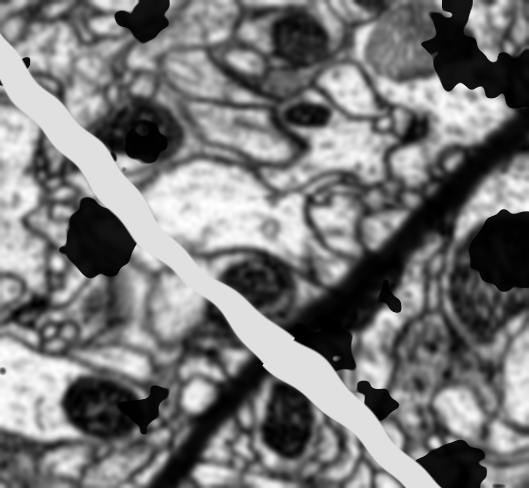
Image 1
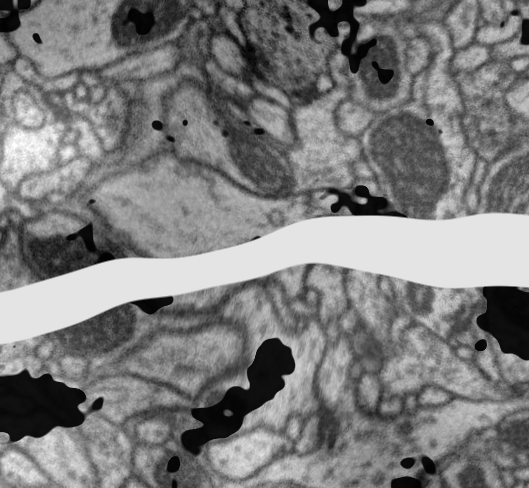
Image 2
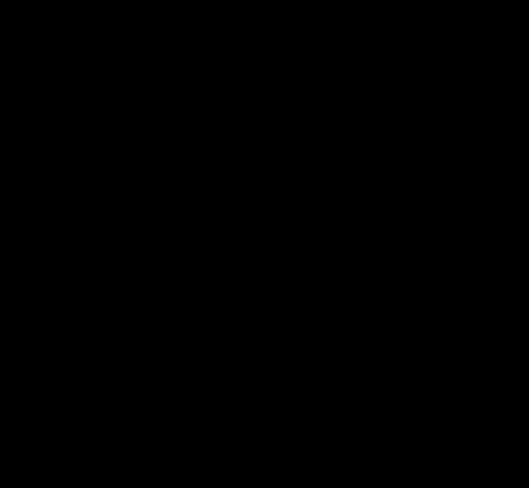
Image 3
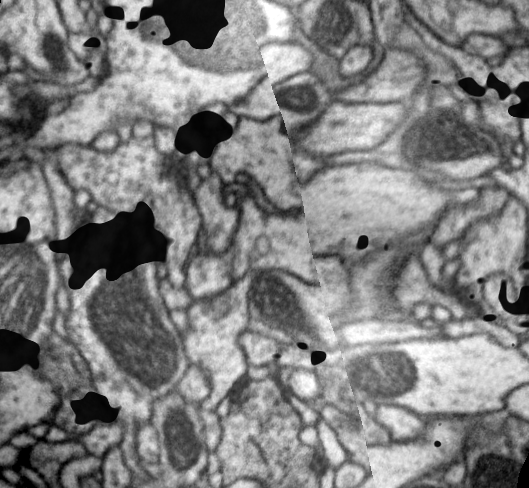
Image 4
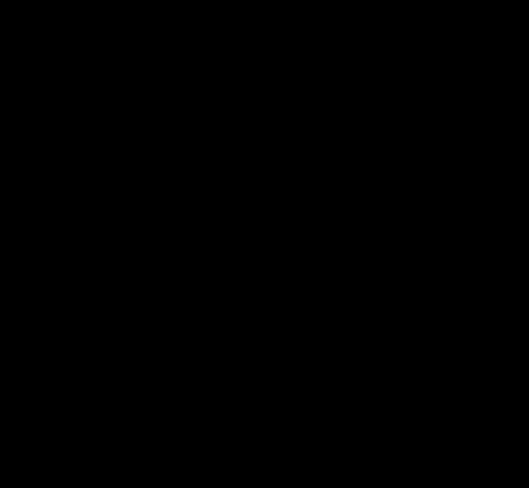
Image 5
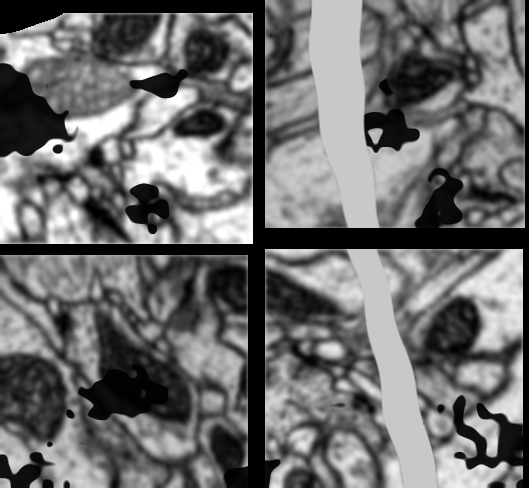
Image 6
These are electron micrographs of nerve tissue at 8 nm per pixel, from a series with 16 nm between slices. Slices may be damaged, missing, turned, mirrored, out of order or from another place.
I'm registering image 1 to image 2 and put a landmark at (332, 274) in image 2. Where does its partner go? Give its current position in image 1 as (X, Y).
(339, 227)

